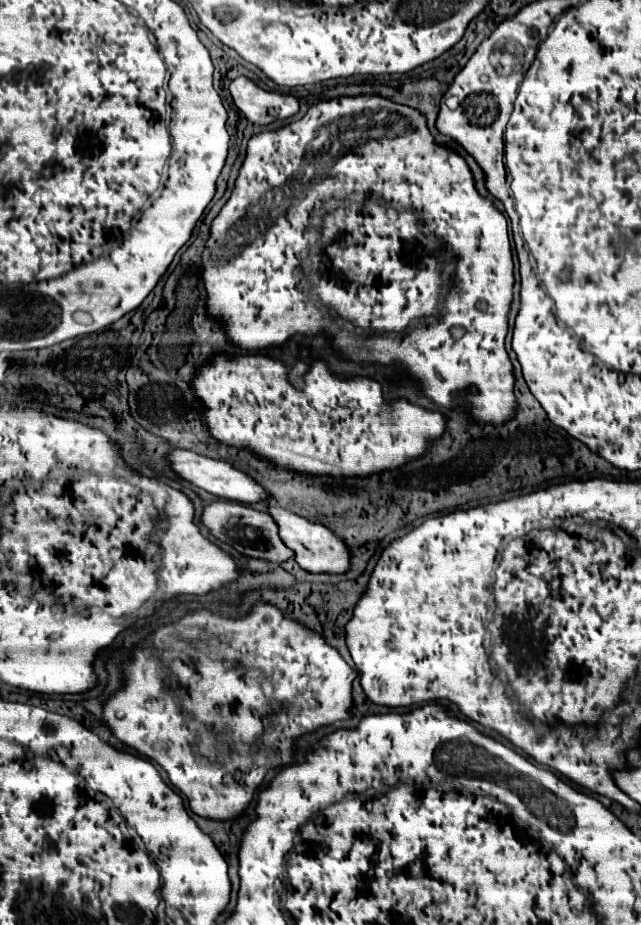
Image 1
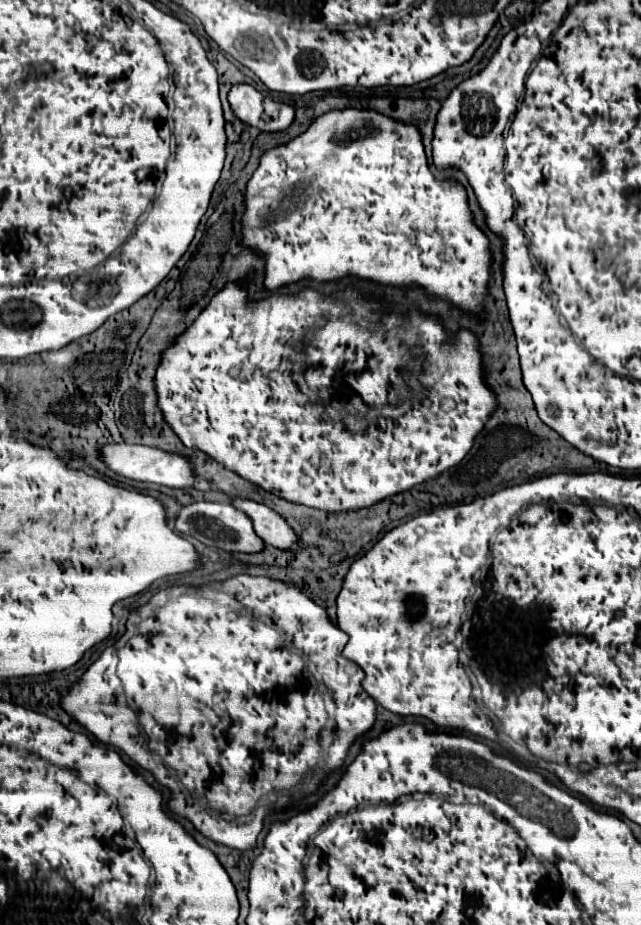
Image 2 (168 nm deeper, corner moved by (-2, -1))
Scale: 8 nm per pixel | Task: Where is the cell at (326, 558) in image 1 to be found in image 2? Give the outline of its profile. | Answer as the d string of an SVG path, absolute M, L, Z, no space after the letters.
M234 498L230 504L252 520L254 532L264 540L264 544L282 548L290 546L290 542L298 542L298 538L290 534L290 526L286 526L286 522L282 522L282 518L278 518L278 514L274 514L274 510L270 510L268 506L244 498Z

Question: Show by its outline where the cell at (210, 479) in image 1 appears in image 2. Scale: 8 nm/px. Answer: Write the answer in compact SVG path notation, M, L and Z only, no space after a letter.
M104 444L98 448L100 460L106 464L106 468L110 468L112 472L136 480L136 482L156 482L162 486L170 486L170 488L188 488L188 486L196 486L198 478L192 472L192 466L186 458L178 456L178 454L166 454L164 450L158 448L150 448L150 446L136 446L136 444Z

